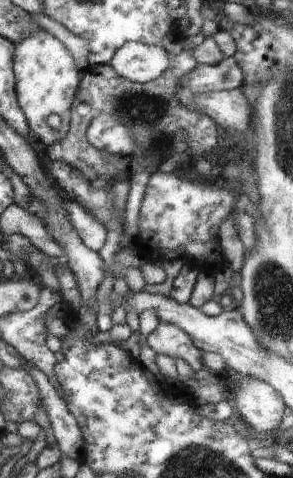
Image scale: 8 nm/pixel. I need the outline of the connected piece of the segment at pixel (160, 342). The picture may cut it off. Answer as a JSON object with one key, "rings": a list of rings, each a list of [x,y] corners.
{"rings":[[[160,322],[156,330],[149,334],[148,346],[157,354],[174,358],[181,358],[186,361],[195,372],[202,370],[202,352],[194,346],[186,332],[178,326],[168,322]]]}

